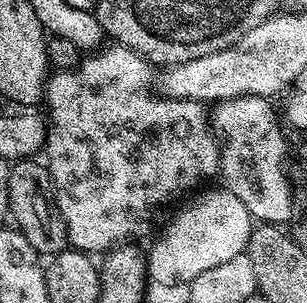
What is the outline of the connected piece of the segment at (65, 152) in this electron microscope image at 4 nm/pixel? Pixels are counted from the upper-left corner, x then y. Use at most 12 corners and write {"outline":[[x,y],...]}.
{"outline":[[112,42],[45,83],[77,252],[135,241],[219,173],[199,100]]}

